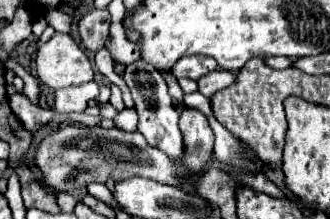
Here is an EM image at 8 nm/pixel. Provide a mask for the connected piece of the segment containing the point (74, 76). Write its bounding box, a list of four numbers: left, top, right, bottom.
[37,32,93,88]

